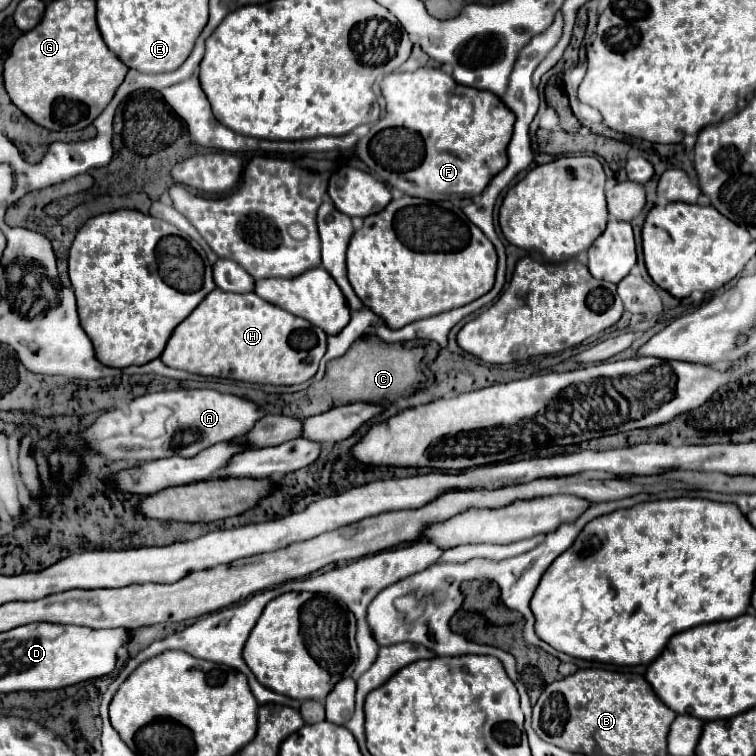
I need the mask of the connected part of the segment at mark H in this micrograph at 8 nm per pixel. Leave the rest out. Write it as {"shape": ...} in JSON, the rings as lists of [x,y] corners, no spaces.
{"shape":[[[215,288],[171,334],[167,346],[161,354],[161,362],[203,376],[219,376],[219,378],[235,378],[257,384],[273,384],[273,386],[291,386],[303,384],[315,376],[319,360],[323,358],[327,348],[327,334],[311,326],[305,318],[293,316],[283,308],[269,304],[259,298],[255,292],[249,294],[227,294]]]}

